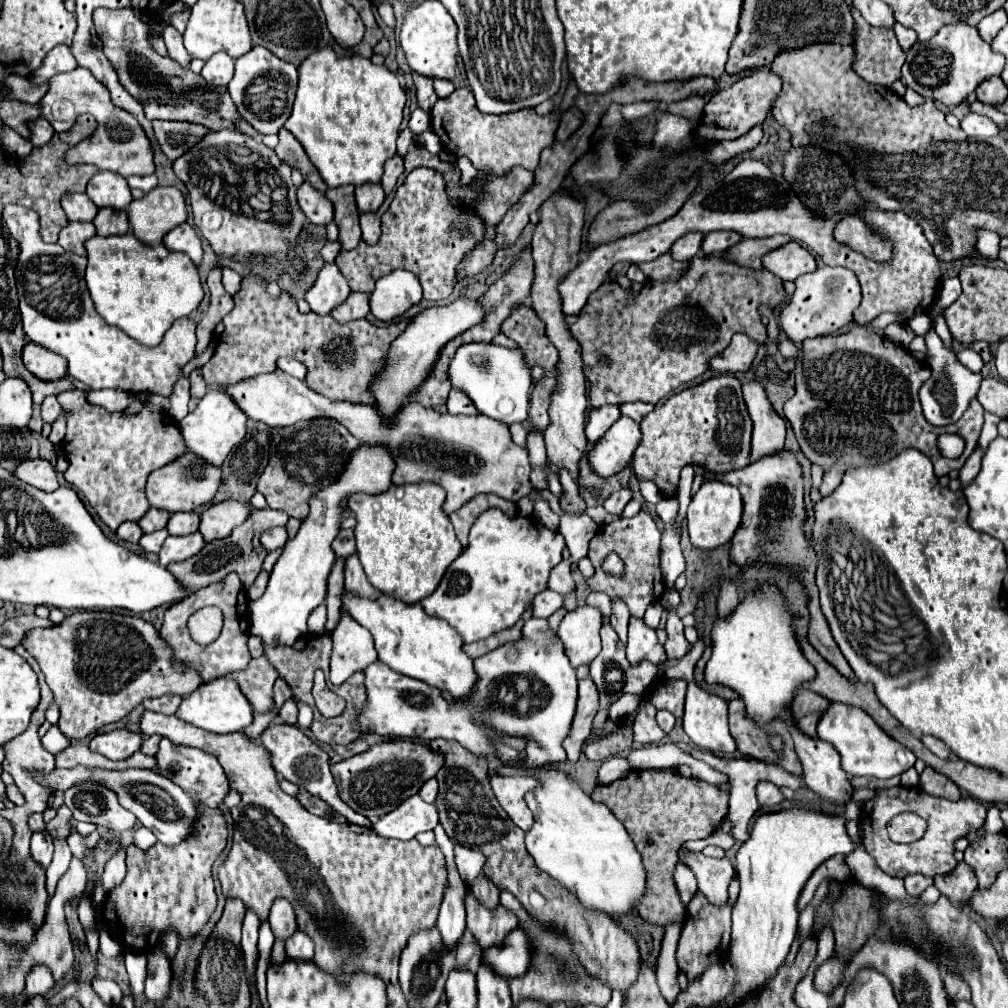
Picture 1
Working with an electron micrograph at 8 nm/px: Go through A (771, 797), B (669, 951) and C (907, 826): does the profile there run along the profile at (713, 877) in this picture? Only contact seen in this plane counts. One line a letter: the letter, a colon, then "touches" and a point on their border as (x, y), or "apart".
A: apart
B: apart
C: apart

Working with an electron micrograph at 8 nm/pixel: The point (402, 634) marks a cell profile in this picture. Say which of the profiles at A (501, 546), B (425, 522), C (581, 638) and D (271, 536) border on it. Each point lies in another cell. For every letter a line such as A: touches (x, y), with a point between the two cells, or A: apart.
A: touches (444, 619)
B: touches (398, 599)
C: apart
D: apart

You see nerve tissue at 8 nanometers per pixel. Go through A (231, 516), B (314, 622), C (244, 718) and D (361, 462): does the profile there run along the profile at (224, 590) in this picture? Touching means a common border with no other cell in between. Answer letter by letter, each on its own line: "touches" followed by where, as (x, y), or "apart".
A: apart
B: apart
C: touches (214, 679)
D: touches (247, 610)

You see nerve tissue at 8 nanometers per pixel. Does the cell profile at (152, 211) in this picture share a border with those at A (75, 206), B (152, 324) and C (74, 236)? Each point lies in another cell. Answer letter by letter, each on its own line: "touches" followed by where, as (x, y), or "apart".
A: apart
B: touches (142, 240)
C: apart

